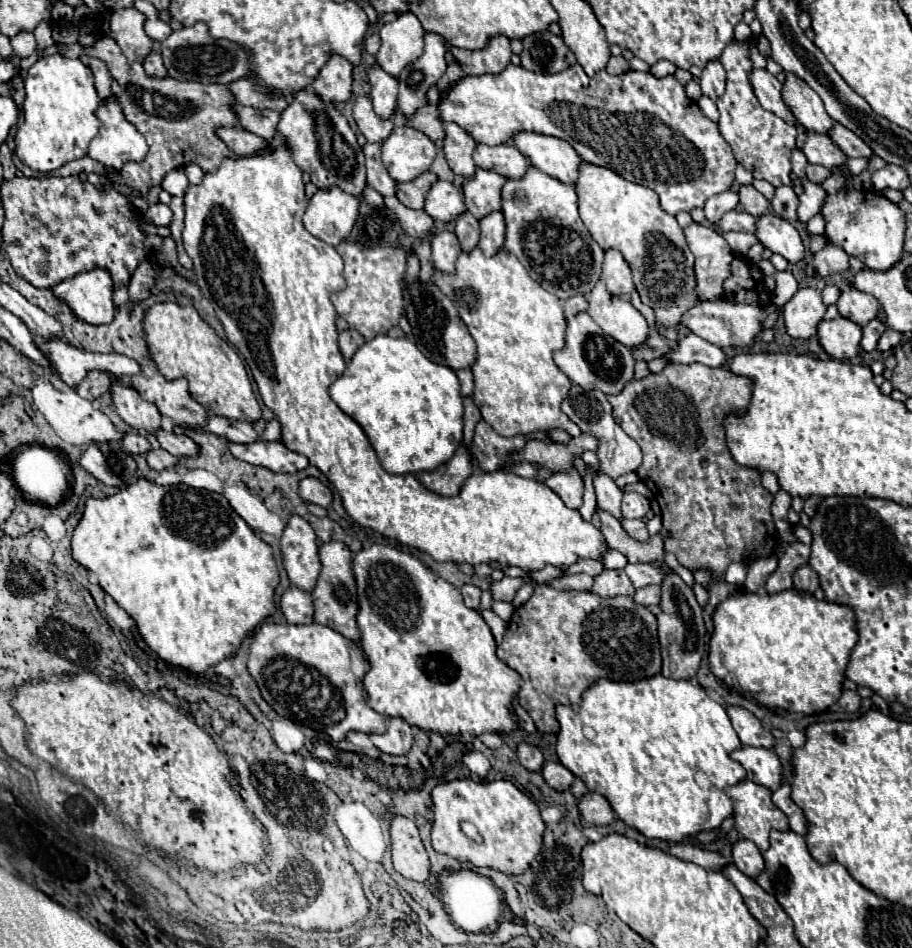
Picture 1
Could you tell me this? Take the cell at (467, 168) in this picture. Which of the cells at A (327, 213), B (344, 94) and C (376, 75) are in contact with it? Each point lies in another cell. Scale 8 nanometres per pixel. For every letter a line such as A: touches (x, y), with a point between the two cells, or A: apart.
A: apart
B: apart
C: apart

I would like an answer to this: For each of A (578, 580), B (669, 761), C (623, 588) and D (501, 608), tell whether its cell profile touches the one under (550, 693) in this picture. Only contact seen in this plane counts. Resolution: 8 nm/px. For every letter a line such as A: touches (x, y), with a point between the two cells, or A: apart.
A: touches (568, 589)
B: touches (589, 687)
C: touches (610, 597)
D: touches (511, 615)

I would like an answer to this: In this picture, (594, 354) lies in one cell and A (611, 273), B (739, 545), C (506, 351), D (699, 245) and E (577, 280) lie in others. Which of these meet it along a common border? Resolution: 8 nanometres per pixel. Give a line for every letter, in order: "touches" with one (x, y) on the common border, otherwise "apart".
A: apart
B: touches (622, 390)
C: touches (558, 350)
D: apart
E: apart

